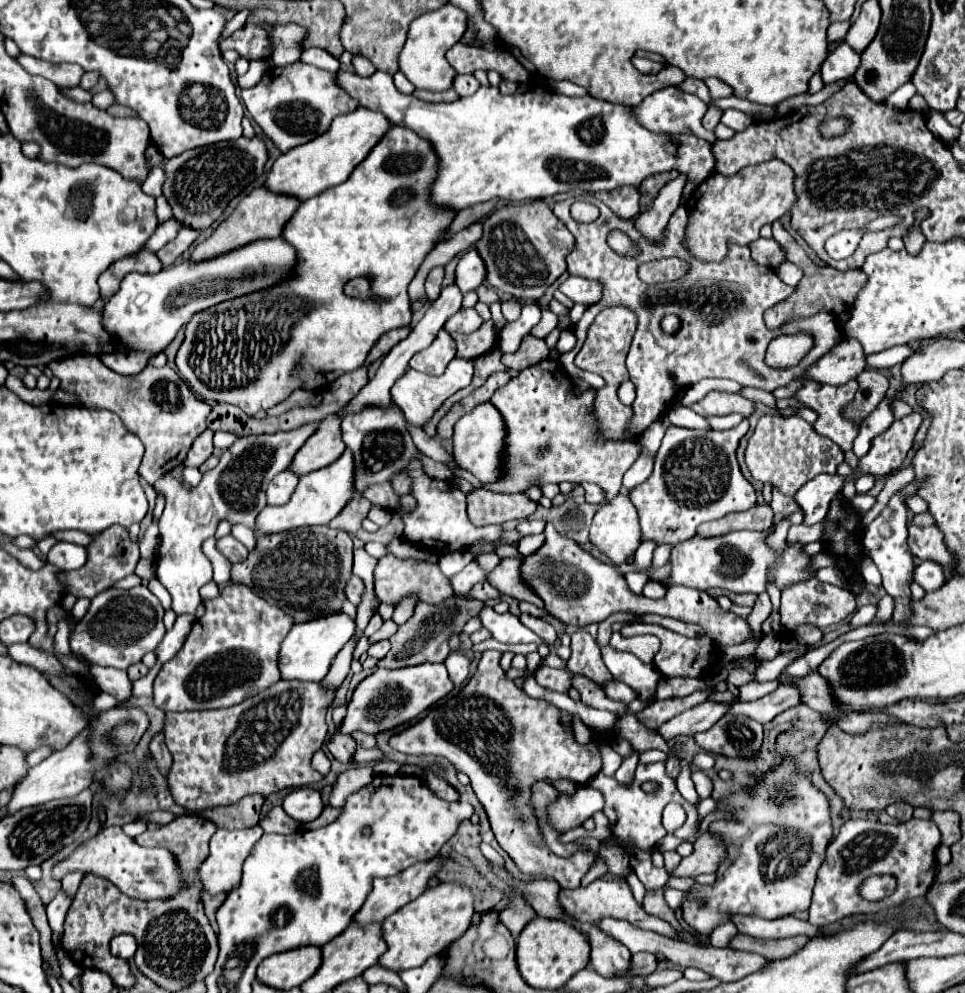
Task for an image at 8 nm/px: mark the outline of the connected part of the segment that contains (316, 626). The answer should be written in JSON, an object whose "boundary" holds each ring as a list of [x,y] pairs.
{"boundary":[[[335,613],[323,619],[311,619],[311,623],[297,623],[281,645],[279,669],[283,679],[321,681],[323,675],[327,675],[335,655],[353,637],[353,633],[355,633],[355,623],[347,613]]]}

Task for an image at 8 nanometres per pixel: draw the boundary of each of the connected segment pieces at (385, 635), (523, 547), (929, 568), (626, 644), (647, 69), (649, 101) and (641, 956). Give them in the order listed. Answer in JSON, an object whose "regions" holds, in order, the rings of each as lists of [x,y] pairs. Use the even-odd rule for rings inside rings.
{"regions":[[[[389,619],[389,621],[385,621],[383,625],[381,625],[381,629],[373,635],[373,637],[369,637],[369,643],[377,643],[377,641],[383,641],[383,639],[389,639],[393,633],[395,633],[395,629],[397,629],[397,625]]],[[[541,533],[541,535],[529,535],[529,537],[523,537],[521,539],[521,543],[519,543],[519,553],[521,555],[533,555],[535,551],[539,551],[539,547],[545,543],[545,535]]],[[[921,561],[921,565],[915,569],[915,583],[919,583],[925,591],[935,591],[945,583],[945,577],[937,563]]],[[[621,633],[611,635],[611,647],[617,651],[629,651],[639,657],[643,663],[653,663],[657,649],[657,639],[653,635],[639,635],[639,637],[623,637]]],[[[633,57],[633,65],[641,73],[657,73],[661,69],[661,63],[655,63],[655,61],[649,61],[649,59],[641,59],[641,57]]],[[[665,87],[661,91],[655,91],[653,95],[645,97],[641,105],[631,107],[631,109],[637,115],[639,123],[643,127],[647,127],[649,131],[653,131],[653,133],[669,133],[669,135],[689,133],[689,135],[701,137],[701,139],[705,139],[709,143],[715,141],[715,133],[713,131],[707,131],[701,125],[701,119],[703,119],[705,111],[707,111],[707,105],[703,101],[699,101],[699,97],[695,97],[691,93],[685,93],[685,91],[679,91],[677,87]]],[[[635,953],[633,955],[633,971],[649,975],[657,969],[657,957],[653,953]]]]}

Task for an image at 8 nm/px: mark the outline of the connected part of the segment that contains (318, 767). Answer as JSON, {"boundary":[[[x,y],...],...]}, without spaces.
{"boundary":[[[318,750],[314,753],[311,759],[313,769],[325,776],[331,768],[331,762],[323,750]]]}

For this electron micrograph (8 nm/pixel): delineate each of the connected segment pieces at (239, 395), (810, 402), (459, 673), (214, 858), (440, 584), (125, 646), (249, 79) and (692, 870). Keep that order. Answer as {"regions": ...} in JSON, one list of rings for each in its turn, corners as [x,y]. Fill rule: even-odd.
{"regions":[[[[393,127],[345,183],[323,191],[315,199],[307,199],[283,229],[285,241],[297,249],[299,259],[289,283],[221,303],[193,315],[187,323],[185,341],[175,363],[191,391],[205,401],[231,403],[247,415],[255,415],[285,401],[299,387],[325,389],[343,373],[359,369],[379,335],[409,325],[411,307],[407,305],[407,287],[423,259],[435,249],[443,231],[457,217],[457,211],[435,207],[427,199],[437,169],[439,157],[427,139],[407,127]],[[363,275],[371,275],[371,289],[375,295],[385,297],[385,303],[359,301],[343,293],[343,285],[349,279]],[[297,365],[301,367],[299,375],[293,375]]],[[[855,379],[841,387],[819,385],[819,383],[809,381],[795,395],[795,399],[801,405],[811,407],[819,415],[819,419],[813,425],[815,431],[833,439],[843,451],[851,451],[851,447],[853,447],[855,423],[847,421],[841,413],[853,401],[857,389],[859,389],[859,385]]],[[[455,651],[455,653],[449,653],[449,657],[445,659],[445,667],[449,671],[451,681],[455,685],[461,685],[467,677],[467,671],[469,671],[469,659],[463,653]]],[[[259,825],[249,827],[249,829],[239,829],[239,831],[217,829],[217,833],[212,836],[209,843],[209,857],[197,869],[201,891],[209,891],[211,895],[231,893],[233,887],[241,883],[241,865],[247,859],[253,845],[261,839],[261,835],[263,835],[263,829]]],[[[387,555],[379,559],[379,565],[375,569],[375,593],[381,599],[381,603],[399,605],[399,601],[405,595],[417,597],[417,601],[425,601],[431,605],[439,605],[445,599],[453,597],[449,579],[439,571],[437,565],[425,563],[425,561],[413,561],[413,559],[397,559],[395,555]]],[[[145,585],[133,589],[107,589],[91,601],[87,615],[77,623],[71,637],[71,651],[103,667],[127,669],[141,661],[145,653],[153,651],[163,635],[163,607]]],[[[257,59],[257,61],[251,61],[251,65],[249,65],[249,71],[243,75],[243,77],[239,77],[239,87],[241,89],[245,89],[245,87],[251,87],[251,85],[255,85],[259,79],[261,79],[261,75],[265,74],[265,71],[270,69],[270,64],[265,61],[265,59]]],[[[705,831],[695,841],[695,851],[681,859],[681,863],[675,867],[675,871],[667,871],[669,877],[697,877],[701,873],[715,873],[721,859],[725,857],[725,847],[711,839],[711,835]]]]}

